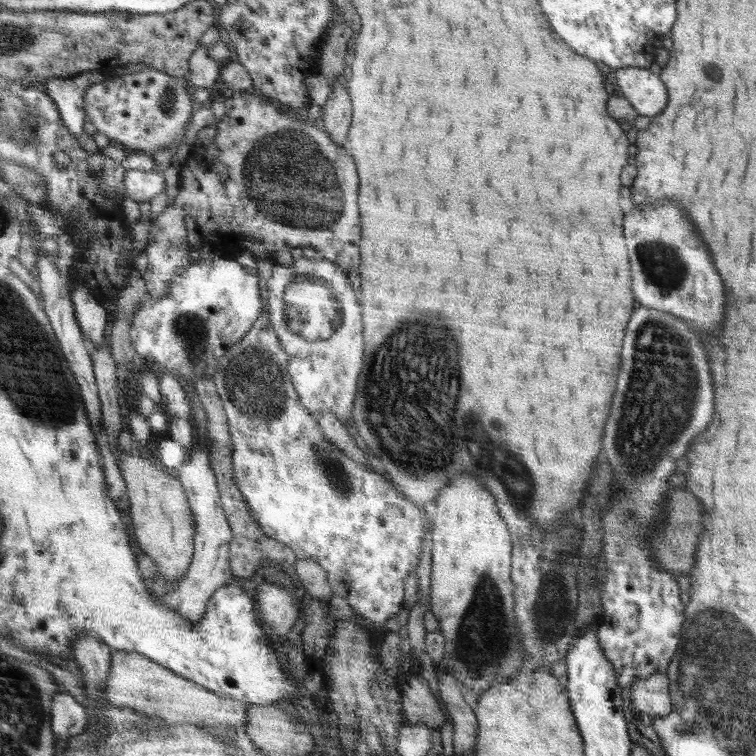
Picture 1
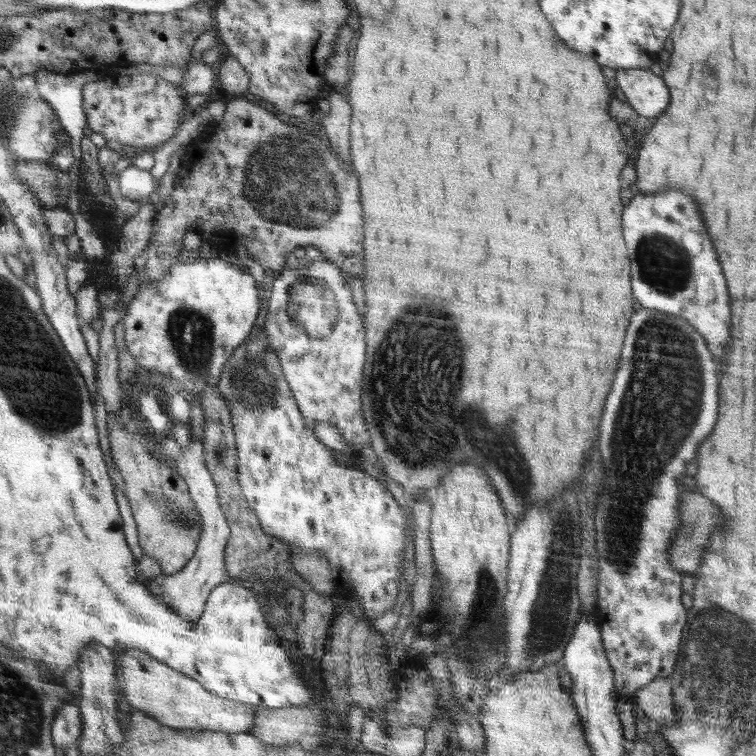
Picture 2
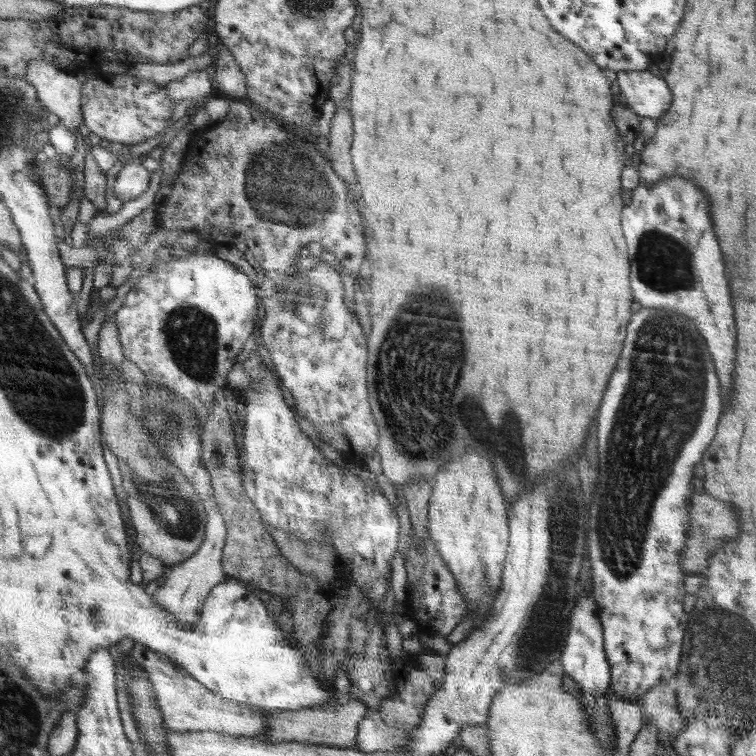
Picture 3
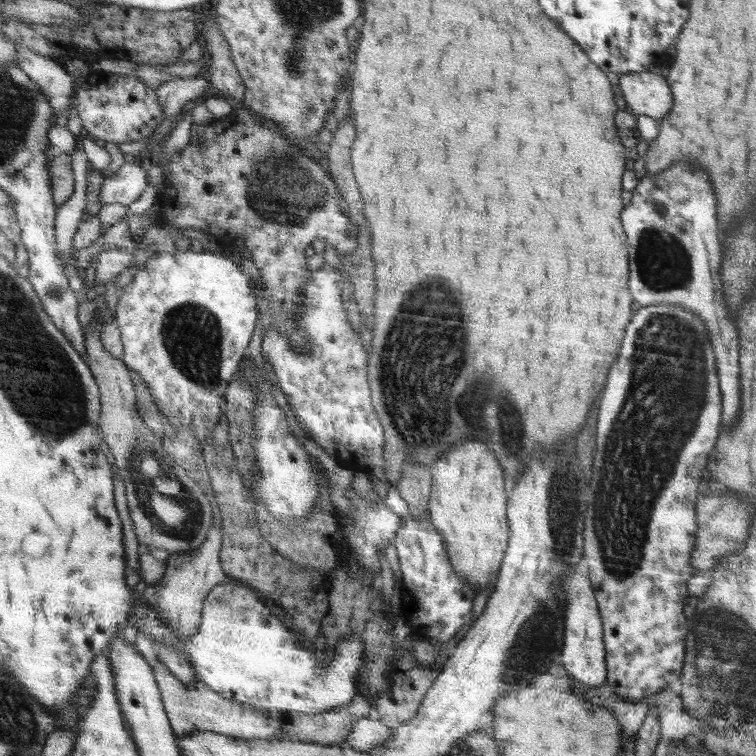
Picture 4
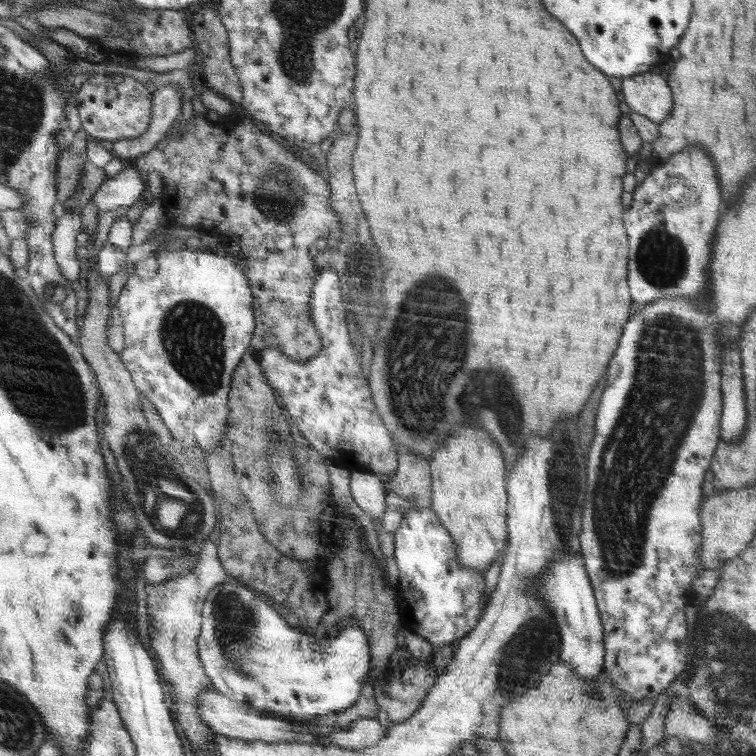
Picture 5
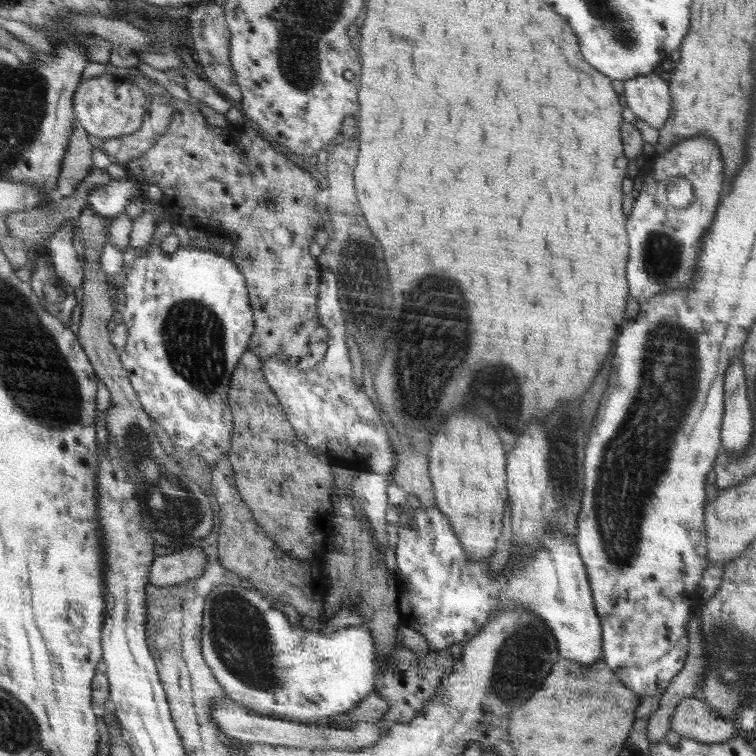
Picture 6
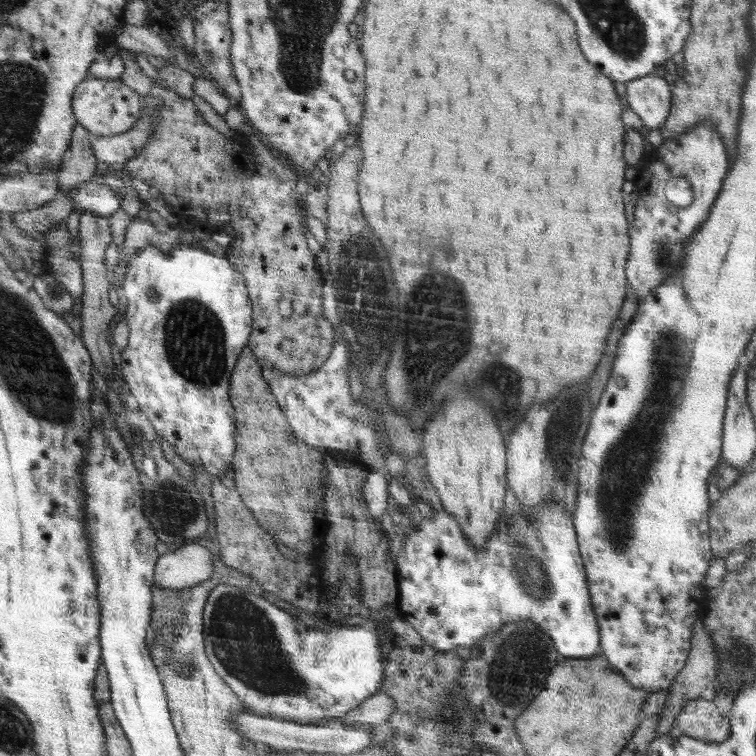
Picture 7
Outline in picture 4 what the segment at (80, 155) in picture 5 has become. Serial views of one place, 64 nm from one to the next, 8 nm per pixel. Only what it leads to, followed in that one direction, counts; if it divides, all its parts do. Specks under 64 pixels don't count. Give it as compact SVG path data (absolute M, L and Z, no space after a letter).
M60 154L53 157L51 184L56 204L68 202L76 190L76 174L72 166L72 154Z

